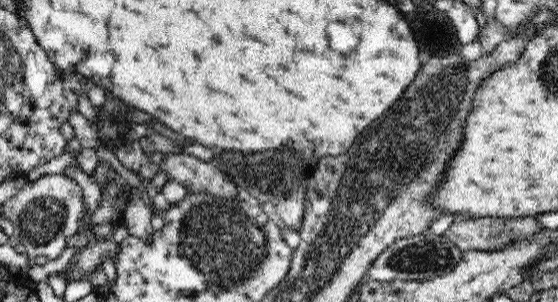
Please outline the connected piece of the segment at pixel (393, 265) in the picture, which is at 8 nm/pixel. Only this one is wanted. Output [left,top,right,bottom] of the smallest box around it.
[366,231,463,281]

